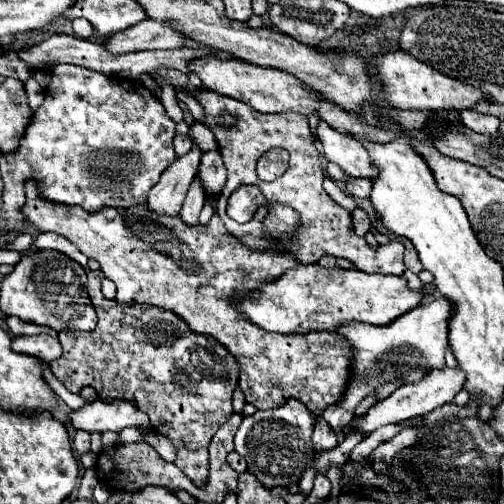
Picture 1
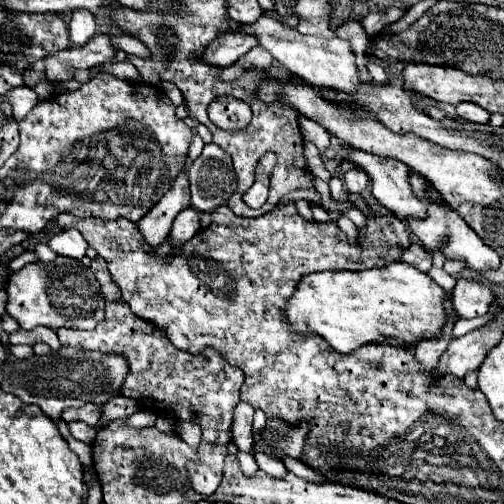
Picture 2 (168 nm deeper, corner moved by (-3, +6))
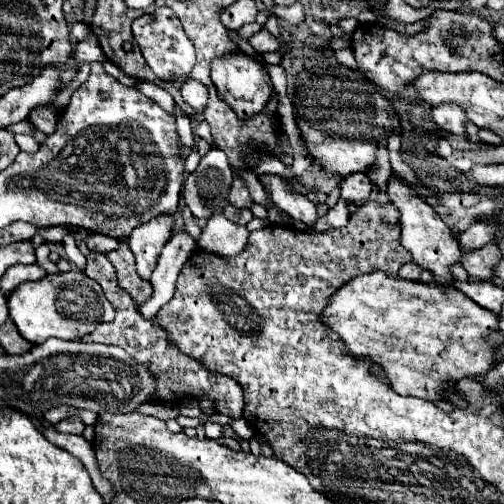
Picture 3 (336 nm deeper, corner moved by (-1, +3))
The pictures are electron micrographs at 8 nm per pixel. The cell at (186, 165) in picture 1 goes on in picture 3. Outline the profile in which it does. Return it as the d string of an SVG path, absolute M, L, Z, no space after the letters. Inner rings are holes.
M165 213L165 215L159 215L157 219L151 219L149 223L143 223L141 227L135 227L133 233L129 235L127 243L135 255L137 271L143 279L151 277L163 245L173 235L173 223L175 223L175 217Z

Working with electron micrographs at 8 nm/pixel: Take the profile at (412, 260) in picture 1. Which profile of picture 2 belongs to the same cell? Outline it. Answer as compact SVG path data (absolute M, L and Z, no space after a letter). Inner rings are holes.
M417 242L411 244L403 252L401 260L407 262L407 264L411 264L411 266L415 266L415 268L419 268L421 272L429 272L429 268L431 268L431 254L421 244L417 244Z

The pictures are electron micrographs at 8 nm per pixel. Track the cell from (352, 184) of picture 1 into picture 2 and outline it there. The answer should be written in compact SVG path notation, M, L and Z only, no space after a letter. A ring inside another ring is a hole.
M351 168L345 172L345 178L343 178L343 184L347 188L347 192L353 192L353 194L361 194L367 190L369 186L369 176L361 170L361 168Z

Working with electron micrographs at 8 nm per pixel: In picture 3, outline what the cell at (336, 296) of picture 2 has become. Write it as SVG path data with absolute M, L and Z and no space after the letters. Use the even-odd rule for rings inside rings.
M373 271L359 275L339 287L321 313L321 323L335 331L339 339L349 347L355 359L369 359L381 369L387 379L387 385L399 395L427 397L437 401L443 393L443 383L451 383L449 397L455 405L465 405L465 401L453 391L453 385L463 377L483 377L493 367L493 357L497 347L485 347L485 335L497 327L497 313L485 311L473 303L459 289L437 283L409 281L401 277L389 277L383 271Z

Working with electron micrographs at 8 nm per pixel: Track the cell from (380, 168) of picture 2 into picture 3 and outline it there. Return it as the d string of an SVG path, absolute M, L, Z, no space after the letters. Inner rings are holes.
M391 175L387 181L387 195L389 201L399 209L399 229L401 229L401 245L413 255L413 261L425 269L429 269L437 279L437 283L451 283L451 271L449 267L461 259L459 243L451 235L449 227L443 223L443 219L437 215L437 211L419 195L413 187L409 187L401 177Z

